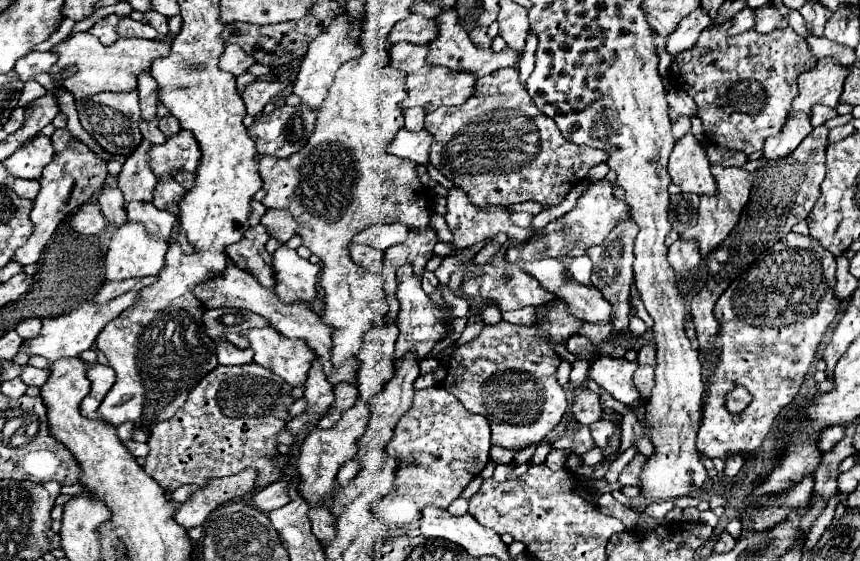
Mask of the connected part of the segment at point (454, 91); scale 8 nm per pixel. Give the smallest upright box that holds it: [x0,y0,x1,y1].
[389,44,475,114]

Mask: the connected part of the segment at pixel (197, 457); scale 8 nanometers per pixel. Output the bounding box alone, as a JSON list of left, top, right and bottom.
[145,364,293,494]

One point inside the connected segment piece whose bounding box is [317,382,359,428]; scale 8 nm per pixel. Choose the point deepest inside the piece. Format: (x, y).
(346, 394)

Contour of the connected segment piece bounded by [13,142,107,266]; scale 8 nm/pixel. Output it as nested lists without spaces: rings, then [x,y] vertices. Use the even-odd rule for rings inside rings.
[[[83,142],[73,146],[73,150],[65,150],[61,154],[55,154],[53,160],[45,166],[45,170],[43,170],[43,174],[39,178],[41,190],[39,190],[39,194],[35,198],[35,204],[33,204],[33,210],[31,210],[33,232],[27,238],[27,242],[21,248],[15,250],[13,260],[23,264],[23,266],[37,262],[43,248],[45,248],[45,244],[47,244],[47,240],[55,232],[57,224],[67,216],[69,210],[75,210],[77,206],[85,204],[91,198],[91,194],[97,188],[103,186],[105,176],[107,176],[105,162],[101,158],[97,158]]]

